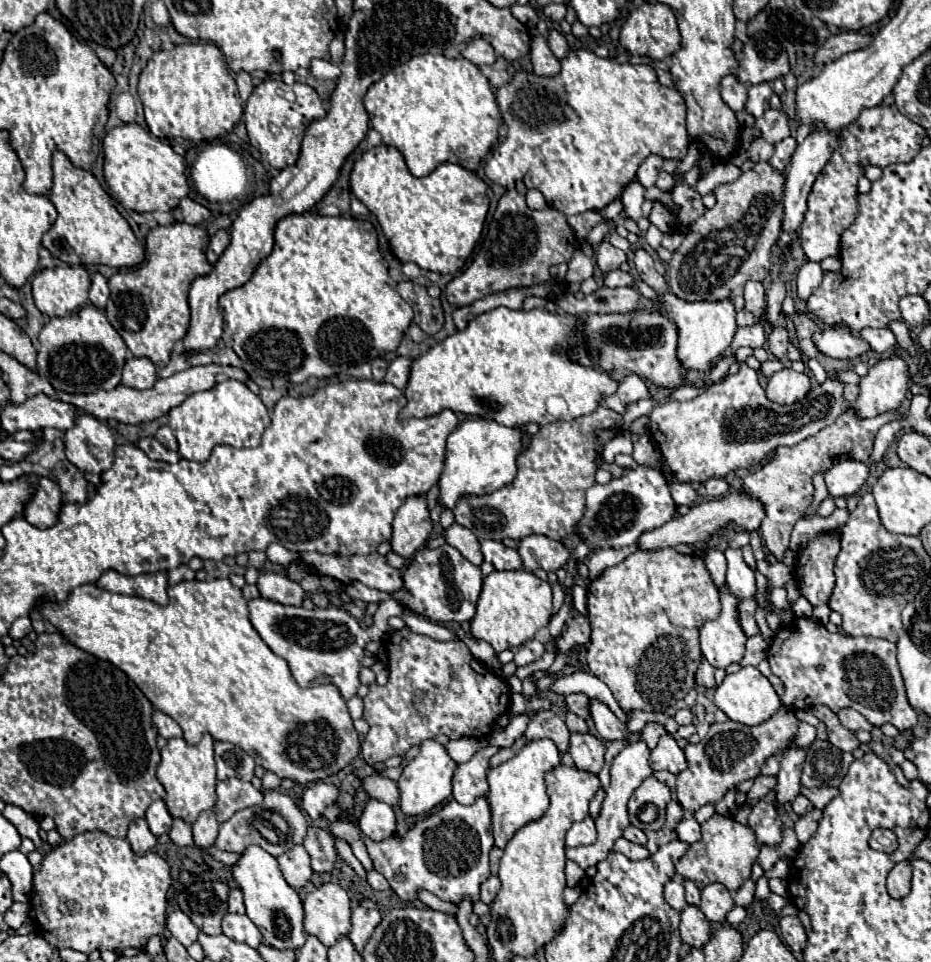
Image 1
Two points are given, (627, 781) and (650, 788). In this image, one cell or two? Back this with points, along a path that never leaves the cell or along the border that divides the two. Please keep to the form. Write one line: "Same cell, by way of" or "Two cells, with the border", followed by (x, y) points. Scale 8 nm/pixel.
Two cells, with the border (630, 825), (628, 816), (629, 799), (647, 777), (654, 776)

